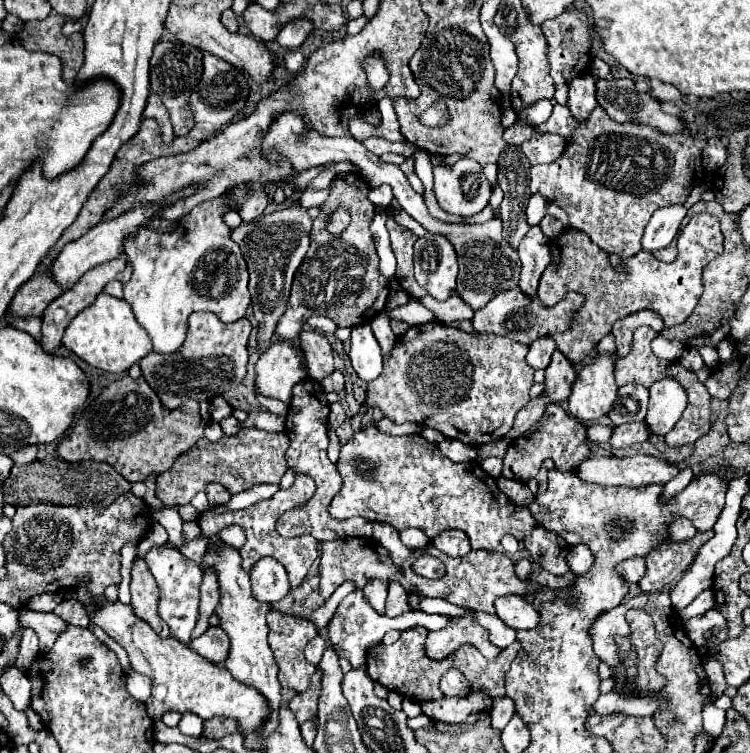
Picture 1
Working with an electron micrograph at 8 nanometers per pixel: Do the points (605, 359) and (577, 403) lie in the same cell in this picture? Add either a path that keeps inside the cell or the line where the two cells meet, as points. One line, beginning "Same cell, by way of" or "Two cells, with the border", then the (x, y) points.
Same cell, by way of (593, 389)

